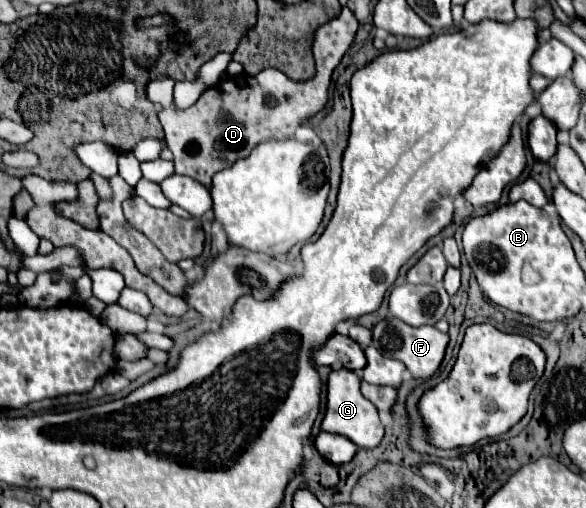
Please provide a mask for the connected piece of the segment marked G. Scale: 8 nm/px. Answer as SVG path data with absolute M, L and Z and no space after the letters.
M332 369L326 385L326 415L322 419L322 429L326 433L344 435L346 439L354 441L360 449L378 447L384 437L384 425L380 423L376 407L360 393L360 377L348 369Z

